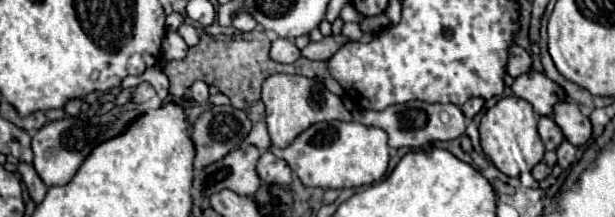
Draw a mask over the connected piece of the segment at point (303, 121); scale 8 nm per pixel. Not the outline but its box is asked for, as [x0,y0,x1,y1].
[262,74,352,146]

